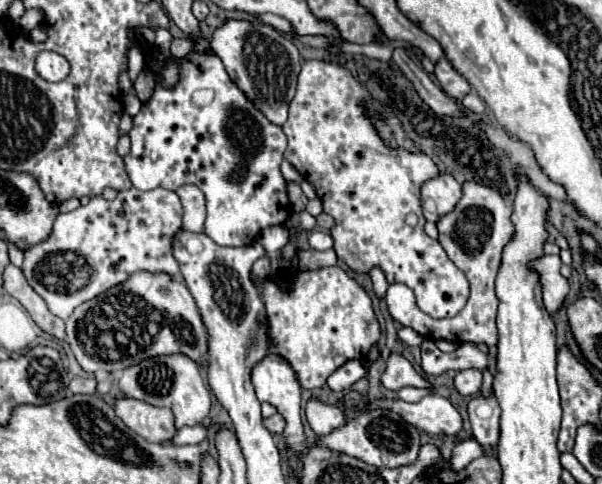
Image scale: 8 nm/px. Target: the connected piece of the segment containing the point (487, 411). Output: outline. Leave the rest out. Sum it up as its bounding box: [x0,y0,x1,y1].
[468,397,500,457]

